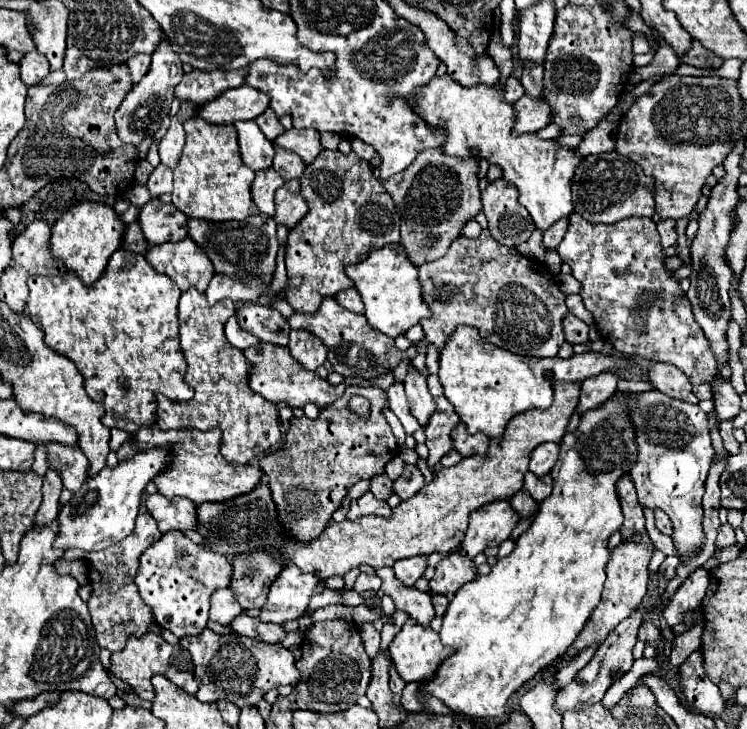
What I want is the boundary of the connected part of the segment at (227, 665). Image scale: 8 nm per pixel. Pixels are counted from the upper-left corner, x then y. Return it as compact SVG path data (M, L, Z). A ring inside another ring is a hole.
M205 628L197 636L181 638L181 646L187 648L195 664L195 680L199 682L197 698L201 702L227 700L243 706L257 706L257 702L267 694L267 690L281 684L295 686L299 682L299 670L295 668L295 658L291 650L281 644L265 644L239 634L215 634Z

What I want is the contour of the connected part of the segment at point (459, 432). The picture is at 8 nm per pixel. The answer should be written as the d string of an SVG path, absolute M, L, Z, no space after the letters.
M459 422L459 424L453 428L451 440L453 440L453 450L457 450L461 456L485 454L485 452L487 452L487 446L489 446L489 438L487 438L483 432L469 434L467 428L463 426L463 422Z

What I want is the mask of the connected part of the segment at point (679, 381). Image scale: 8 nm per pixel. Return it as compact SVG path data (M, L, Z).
M653 364L653 368L649 370L649 380L653 382L653 386L677 400L689 402L689 404L697 404L699 400L695 398L695 394L691 392L691 382L687 382L685 374L681 370L675 370L675 366L671 364Z

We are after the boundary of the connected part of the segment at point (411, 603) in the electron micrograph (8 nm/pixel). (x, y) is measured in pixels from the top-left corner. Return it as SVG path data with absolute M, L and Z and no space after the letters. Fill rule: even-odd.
M377 568L375 572L383 580L381 590L395 602L397 610L407 612L421 626L429 626L435 616L431 596L427 592L419 592L415 586L403 586L403 582L395 578L393 568Z

